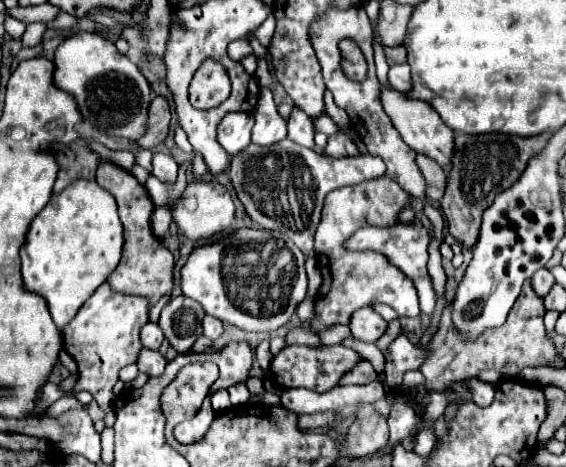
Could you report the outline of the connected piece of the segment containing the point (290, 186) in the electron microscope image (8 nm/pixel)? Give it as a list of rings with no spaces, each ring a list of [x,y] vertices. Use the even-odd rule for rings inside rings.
[[[289,138],[267,148],[251,144],[241,154],[233,156],[229,166],[231,184],[245,206],[247,216],[259,228],[277,230],[291,238],[305,258],[315,258],[313,234],[321,220],[325,194],[341,186],[355,186],[381,176],[385,176],[385,164],[381,158],[371,154],[359,154],[357,158],[329,158],[303,148]]]

